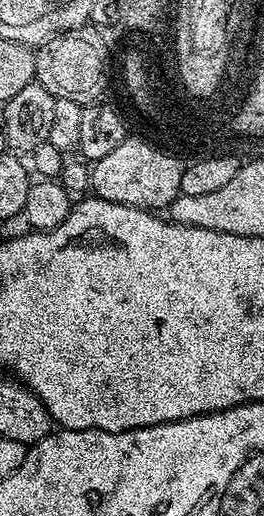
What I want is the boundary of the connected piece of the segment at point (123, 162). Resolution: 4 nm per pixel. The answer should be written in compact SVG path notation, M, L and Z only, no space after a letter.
M130 134L124 142L120 142L120 146L116 146L116 150L112 150L112 154L93 161L89 171L90 186L93 195L102 200L120 202L133 208L166 210L181 193L182 170L183 163L175 163L165 147L159 147L154 142L149 144L148 141Z

